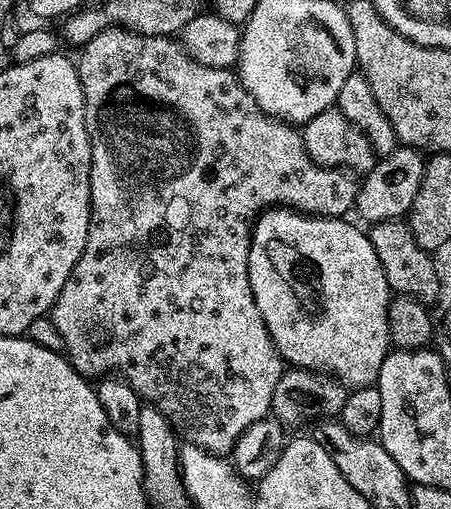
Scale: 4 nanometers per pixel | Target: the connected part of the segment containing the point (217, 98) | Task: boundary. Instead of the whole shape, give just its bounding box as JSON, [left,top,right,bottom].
[50,28,357,457]

